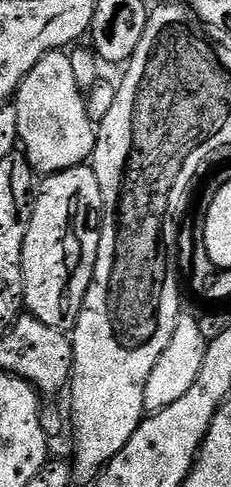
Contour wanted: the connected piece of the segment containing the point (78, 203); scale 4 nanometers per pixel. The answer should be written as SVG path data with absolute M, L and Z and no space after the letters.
M91 166L71 167L47 176L34 195L32 216L22 249L24 306L42 325L68 333L82 313L90 281L94 277L100 224L104 214L102 189Z

